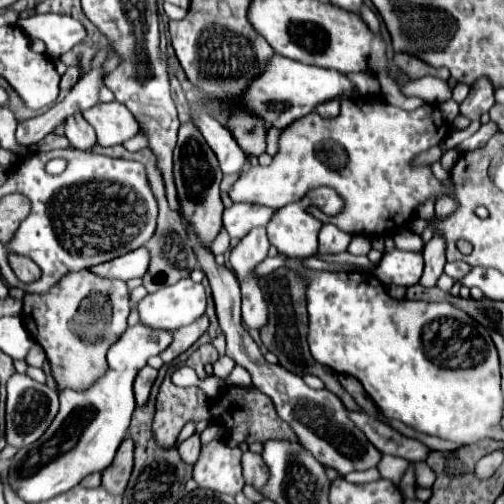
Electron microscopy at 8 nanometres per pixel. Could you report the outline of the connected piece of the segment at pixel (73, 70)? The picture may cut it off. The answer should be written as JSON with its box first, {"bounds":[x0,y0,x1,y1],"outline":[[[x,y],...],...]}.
{"bounds":[61,67,79,89],"outline":[[[69,67],[65,71],[65,75],[61,77],[61,89],[71,89],[79,79],[79,69],[77,67]]]}

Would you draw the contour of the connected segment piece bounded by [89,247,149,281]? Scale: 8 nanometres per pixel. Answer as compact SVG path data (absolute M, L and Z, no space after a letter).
M141 247L137 251L131 251L129 255L123 255L123 257L113 259L109 263L95 265L89 271L95 273L97 277L129 281L129 279L135 279L135 277L143 277L147 263L149 263L149 253L147 253L145 247Z

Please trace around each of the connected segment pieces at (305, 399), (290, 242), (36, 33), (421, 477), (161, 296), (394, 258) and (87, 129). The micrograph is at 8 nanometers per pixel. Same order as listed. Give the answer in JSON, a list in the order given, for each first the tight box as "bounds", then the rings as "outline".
[{"bounds":[183,221,381,475],"outline":[[[183,221],[183,225],[187,229],[187,235],[189,235],[191,245],[195,249],[195,255],[199,259],[199,267],[205,273],[205,277],[209,279],[215,307],[217,307],[219,325],[227,337],[227,357],[231,357],[237,365],[245,367],[251,373],[253,385],[261,393],[271,397],[277,415],[281,419],[285,419],[285,423],[299,437],[301,445],[305,445],[305,449],[311,451],[311,455],[321,465],[333,467],[339,475],[347,475],[351,471],[365,471],[365,469],[375,467],[381,459],[381,453],[365,439],[365,435],[361,435],[361,431],[357,431],[353,421],[349,421],[349,417],[347,417],[347,409],[331,391],[327,391],[327,389],[315,391],[315,389],[307,387],[299,375],[287,371],[281,365],[271,365],[265,361],[257,343],[249,337],[247,329],[241,323],[241,291],[239,291],[239,283],[237,283],[233,271],[225,265],[219,265],[215,261],[215,255],[211,253],[211,249],[203,247],[197,241],[195,231],[185,221]]]},{"bounds":[267,201,321,257],"outline":[[[303,201],[289,203],[277,209],[275,217],[267,225],[267,237],[279,239],[275,247],[287,257],[311,257],[317,253],[317,233],[321,225],[319,219],[307,213]]]},{"bounds":[17,13,85,59],"outline":[[[55,13],[19,19],[17,27],[23,29],[31,39],[41,39],[47,47],[45,53],[53,59],[67,53],[73,45],[77,45],[85,37],[85,29],[77,19]]]},{"bounds":[415,463,435,487],"outline":[[[417,463],[415,473],[417,473],[417,485],[419,485],[419,487],[433,487],[435,475],[433,475],[433,471],[429,469],[427,463]]]},{"bounds":[137,277,205,331],"outline":[[[187,277],[147,295],[143,301],[139,301],[137,309],[141,323],[147,327],[177,331],[205,313],[205,289],[201,283],[193,283]]]},{"bounds":[375,239,423,287],"outline":[[[391,239],[385,241],[385,255],[375,269],[377,279],[383,285],[403,285],[411,287],[419,283],[423,275],[423,259],[421,253],[401,251],[395,247]]]},{"bounds":[65,113,97,151],"outline":[[[81,113],[71,115],[69,119],[65,119],[65,137],[69,139],[69,143],[71,143],[75,149],[85,149],[85,151],[87,151],[91,145],[97,143],[93,127],[83,119]]]}]

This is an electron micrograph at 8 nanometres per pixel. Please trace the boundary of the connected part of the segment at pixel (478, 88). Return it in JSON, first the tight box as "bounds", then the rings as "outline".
{"bounds":[459,79,495,123],"outline":[[[479,79],[475,85],[471,85],[467,99],[461,103],[459,115],[467,117],[473,123],[473,121],[479,121],[481,115],[487,113],[493,105],[495,105],[495,99],[493,99],[493,87],[489,79]]]}

